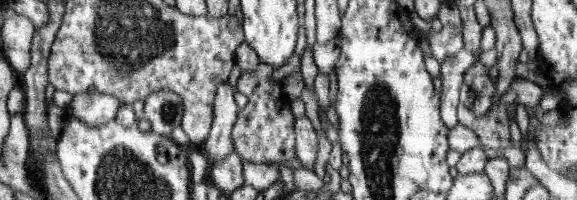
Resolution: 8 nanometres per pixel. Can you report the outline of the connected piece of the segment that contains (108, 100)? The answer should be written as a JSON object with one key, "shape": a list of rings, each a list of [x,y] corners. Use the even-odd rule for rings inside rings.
{"shape":[[[95,91],[92,94],[75,94],[66,111],[79,122],[85,122],[91,128],[99,128],[115,120],[121,105],[121,100],[115,94],[101,94]]]}

